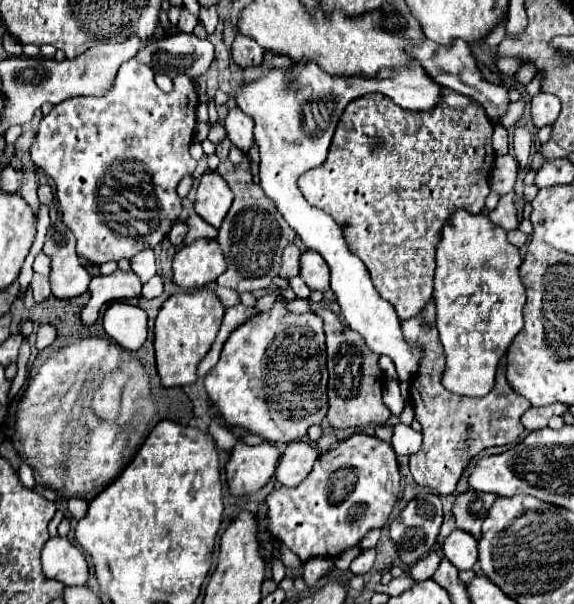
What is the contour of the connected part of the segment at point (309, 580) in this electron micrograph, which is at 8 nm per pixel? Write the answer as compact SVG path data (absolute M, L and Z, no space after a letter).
M313 558L313 560L307 560L303 564L303 580L305 584L311 588L315 586L325 574L329 574L333 570L333 560L329 558Z

